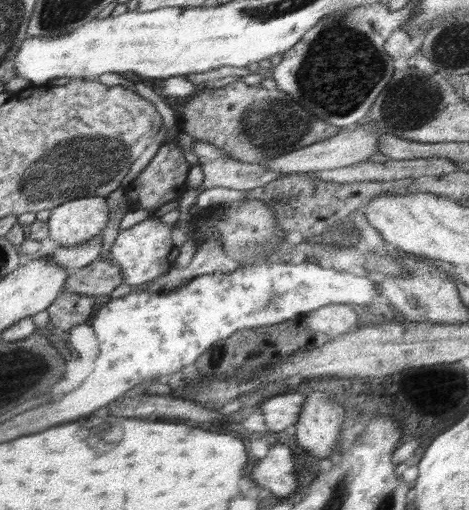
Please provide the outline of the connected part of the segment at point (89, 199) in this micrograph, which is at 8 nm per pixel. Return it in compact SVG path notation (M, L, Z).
M90 195L66 201L51 210L49 237L60 247L88 242L102 232L109 214L106 197Z

